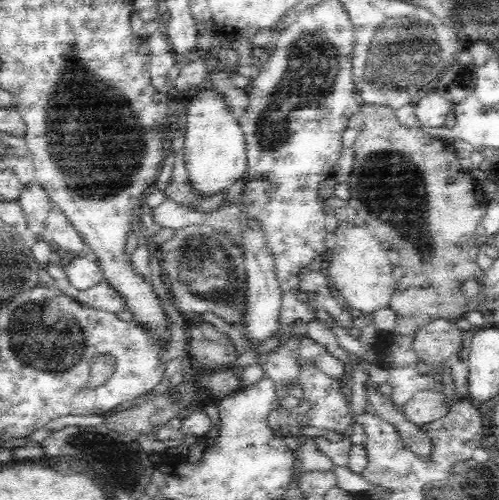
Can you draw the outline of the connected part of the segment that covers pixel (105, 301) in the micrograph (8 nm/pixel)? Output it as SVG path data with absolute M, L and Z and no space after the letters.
M102 279L88 290L82 290L78 293L76 299L80 305L86 304L95 310L102 310L106 312L123 312L127 310L126 300L112 286L108 281Z

